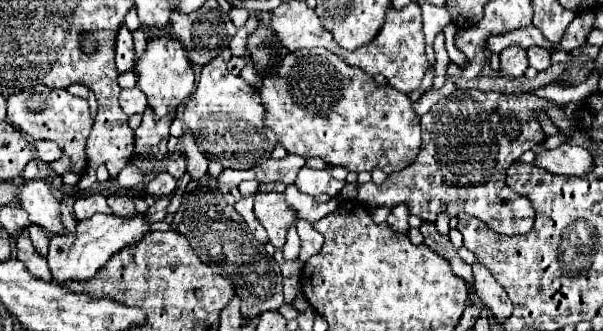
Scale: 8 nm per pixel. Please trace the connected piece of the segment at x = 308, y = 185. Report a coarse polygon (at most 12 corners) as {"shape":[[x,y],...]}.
{"shape":[[302,167],[296,185],[310,195],[336,197],[344,181],[328,171]]}

